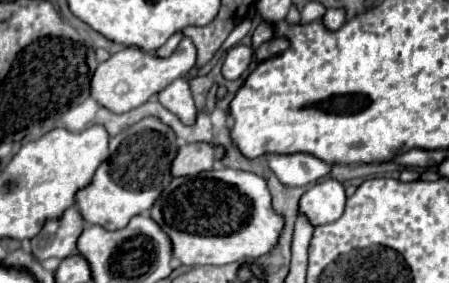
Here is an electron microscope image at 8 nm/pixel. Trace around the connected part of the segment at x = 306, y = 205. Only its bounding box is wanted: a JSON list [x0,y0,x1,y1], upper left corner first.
[299,178,345,226]

